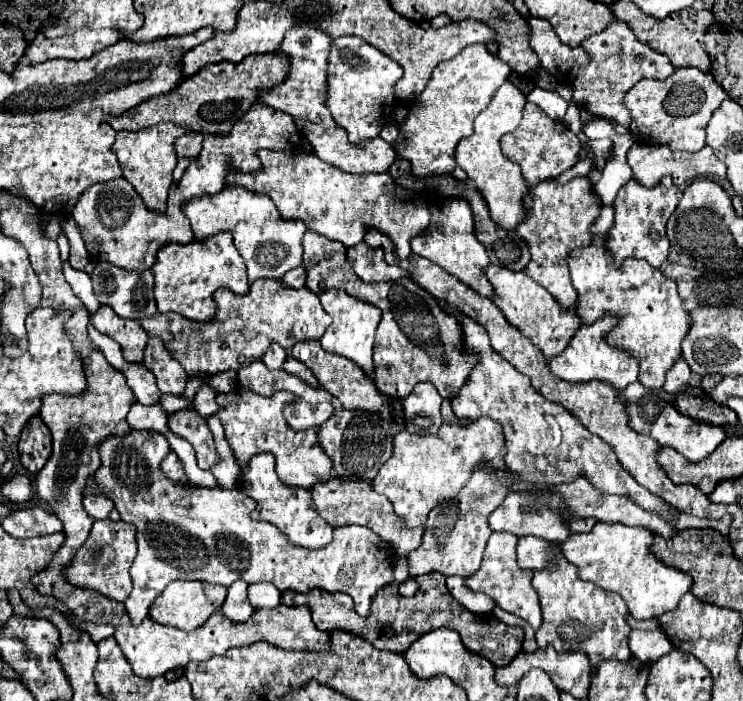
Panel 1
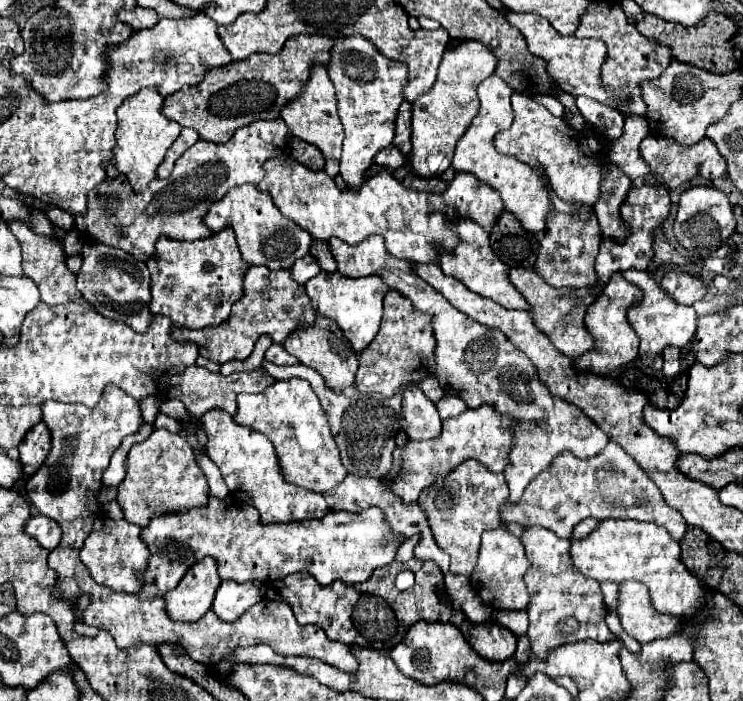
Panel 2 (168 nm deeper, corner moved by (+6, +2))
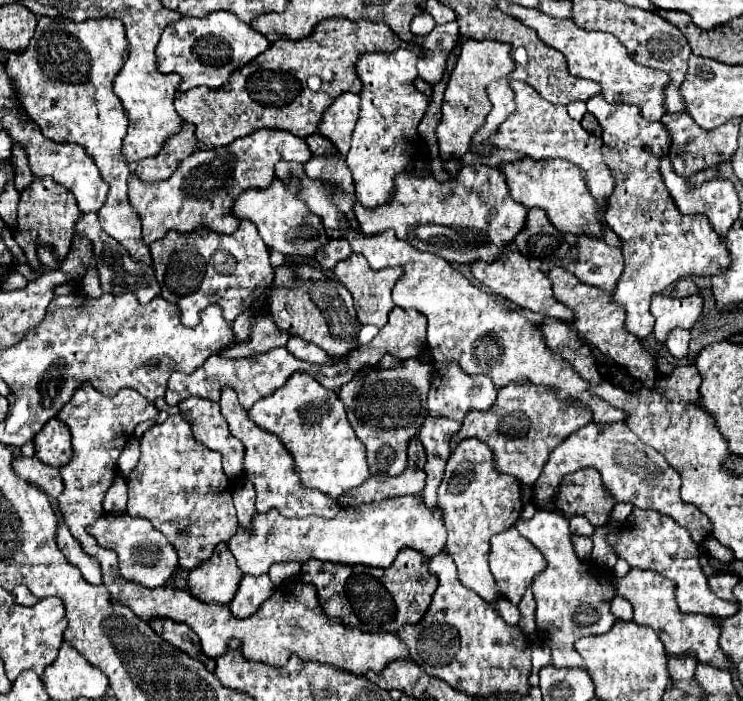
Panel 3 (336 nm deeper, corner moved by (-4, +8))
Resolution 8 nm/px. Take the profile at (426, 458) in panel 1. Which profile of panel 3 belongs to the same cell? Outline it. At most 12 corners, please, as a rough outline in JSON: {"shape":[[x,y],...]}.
{"shape":[[508,383],[470,411],[450,449],[476,437],[494,467],[532,487],[590,409]]}

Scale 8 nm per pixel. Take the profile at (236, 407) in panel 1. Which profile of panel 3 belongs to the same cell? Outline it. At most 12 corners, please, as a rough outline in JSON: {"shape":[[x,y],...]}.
{"shape":[[294,373],[250,419],[300,483],[338,499],[370,475],[338,395]]}

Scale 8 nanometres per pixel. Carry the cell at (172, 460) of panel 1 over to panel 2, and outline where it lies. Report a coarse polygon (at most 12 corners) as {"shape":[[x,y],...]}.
{"shape":[[184,435],[132,445],[116,501],[128,523],[204,507]]}

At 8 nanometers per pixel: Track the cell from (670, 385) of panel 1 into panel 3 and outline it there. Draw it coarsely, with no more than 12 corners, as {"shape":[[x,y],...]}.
{"shape":[[674,329],[666,347],[676,359],[688,355],[690,331]]}

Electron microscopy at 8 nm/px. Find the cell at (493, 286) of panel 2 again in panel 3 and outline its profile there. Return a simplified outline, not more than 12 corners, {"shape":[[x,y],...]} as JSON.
{"shape":[[518,249],[472,275],[494,295],[534,313],[574,321],[552,281]]}

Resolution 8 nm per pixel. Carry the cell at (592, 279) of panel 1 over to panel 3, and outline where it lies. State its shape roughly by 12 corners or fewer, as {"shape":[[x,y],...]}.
{"shape":[[656,295],[656,339],[676,327],[692,329],[702,315],[700,295]]}

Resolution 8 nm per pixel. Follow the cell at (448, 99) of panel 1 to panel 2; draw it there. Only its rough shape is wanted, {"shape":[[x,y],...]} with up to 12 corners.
{"shape":[[478,41],[444,51],[412,103],[414,175],[438,177],[478,113],[496,57]]}

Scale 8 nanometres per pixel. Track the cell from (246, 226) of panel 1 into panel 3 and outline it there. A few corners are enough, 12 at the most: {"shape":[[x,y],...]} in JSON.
{"shape":[[296,177],[234,203],[268,249],[314,257],[330,239]]}

